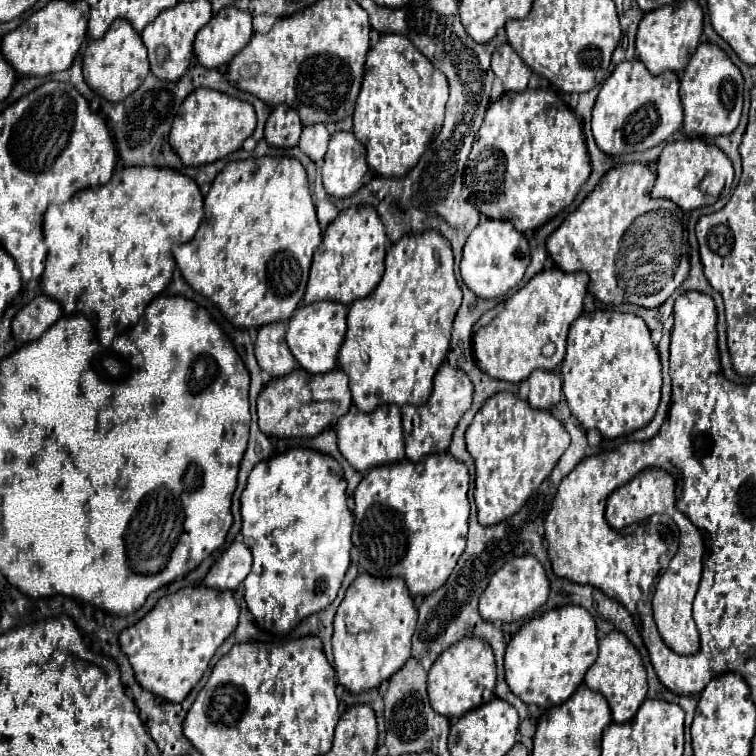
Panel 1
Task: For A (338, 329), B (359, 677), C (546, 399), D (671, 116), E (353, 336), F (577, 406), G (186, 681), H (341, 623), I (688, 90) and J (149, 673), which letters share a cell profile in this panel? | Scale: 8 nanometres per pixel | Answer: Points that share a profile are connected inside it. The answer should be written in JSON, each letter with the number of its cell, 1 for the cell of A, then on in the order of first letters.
{"A":1,"B":2,"C":3,"D":4,"E":5,"F":6,"G":7,"H":2,"I":8,"J":7}

